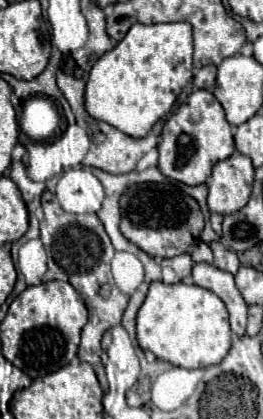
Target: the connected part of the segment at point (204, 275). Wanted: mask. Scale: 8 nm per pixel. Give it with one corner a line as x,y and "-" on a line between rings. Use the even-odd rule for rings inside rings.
197,263
193,267
193,281
195,285
213,291
227,307
229,311
229,323
231,323
231,331
237,337
245,335
245,325
247,325
247,305
239,293
239,289
235,287
233,275
227,271
221,271
213,265
207,263

